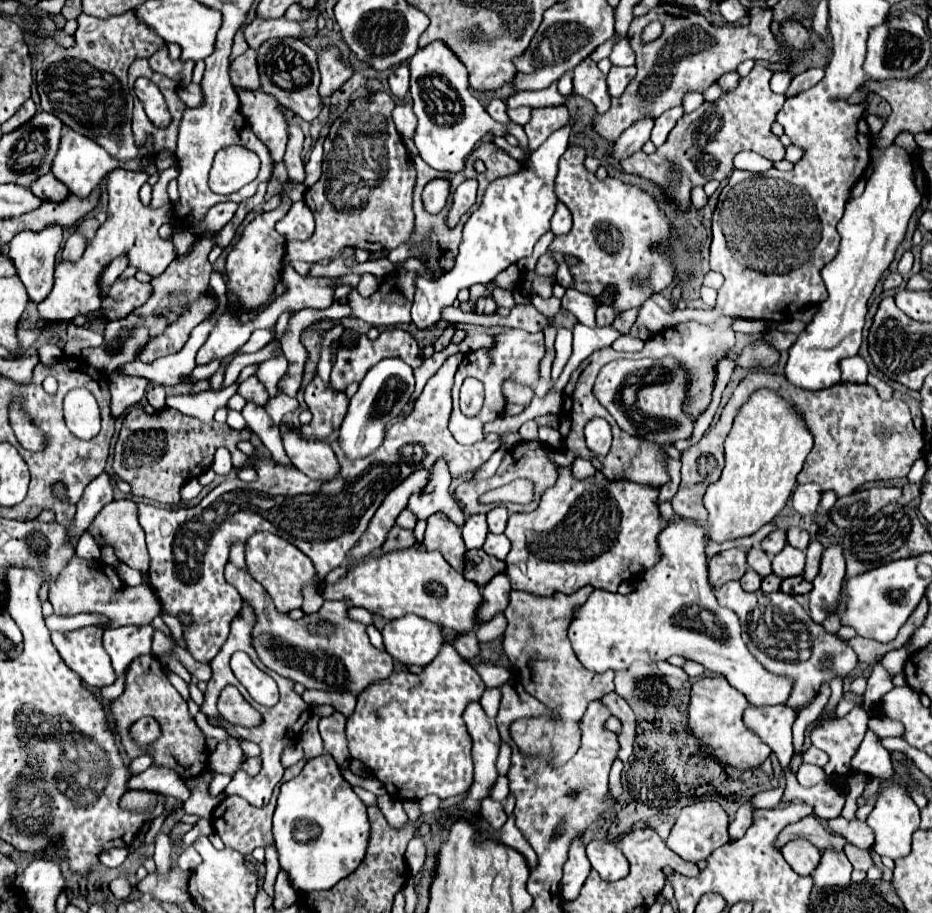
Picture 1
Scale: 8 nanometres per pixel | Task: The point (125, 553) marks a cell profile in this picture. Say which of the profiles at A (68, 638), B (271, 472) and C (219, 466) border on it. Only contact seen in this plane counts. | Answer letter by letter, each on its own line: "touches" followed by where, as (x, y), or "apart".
A: apart
B: touches (144, 537)
C: apart

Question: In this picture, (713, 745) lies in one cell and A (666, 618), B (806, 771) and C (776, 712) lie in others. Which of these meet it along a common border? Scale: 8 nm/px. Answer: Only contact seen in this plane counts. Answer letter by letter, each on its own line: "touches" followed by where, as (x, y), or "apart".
A: touches (733, 686)
B: apart
C: touches (754, 731)

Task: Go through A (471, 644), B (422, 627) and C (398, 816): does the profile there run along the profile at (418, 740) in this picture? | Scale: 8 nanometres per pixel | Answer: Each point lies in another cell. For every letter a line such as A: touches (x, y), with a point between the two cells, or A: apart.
A: touches (459, 653)
B: touches (435, 656)
C: touches (393, 797)

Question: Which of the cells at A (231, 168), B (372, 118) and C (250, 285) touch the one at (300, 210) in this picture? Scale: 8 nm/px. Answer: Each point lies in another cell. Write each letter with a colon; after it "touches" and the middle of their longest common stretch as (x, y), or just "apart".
A: apart
B: touches (314, 224)
C: touches (279, 220)

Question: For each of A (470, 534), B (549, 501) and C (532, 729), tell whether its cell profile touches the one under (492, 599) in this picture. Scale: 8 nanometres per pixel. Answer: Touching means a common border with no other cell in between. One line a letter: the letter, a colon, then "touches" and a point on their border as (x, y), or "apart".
A: apart
B: touches (507, 577)
C: touches (509, 601)

